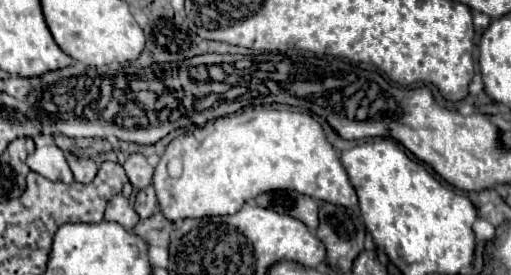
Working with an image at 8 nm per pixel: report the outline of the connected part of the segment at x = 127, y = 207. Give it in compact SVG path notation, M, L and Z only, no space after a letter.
M117 194L117 196L111 198L111 202L109 202L107 210L105 210L105 220L117 222L123 228L131 230L139 222L139 216L137 216L137 212L133 210L133 206L131 206L131 202L127 198L123 194Z

